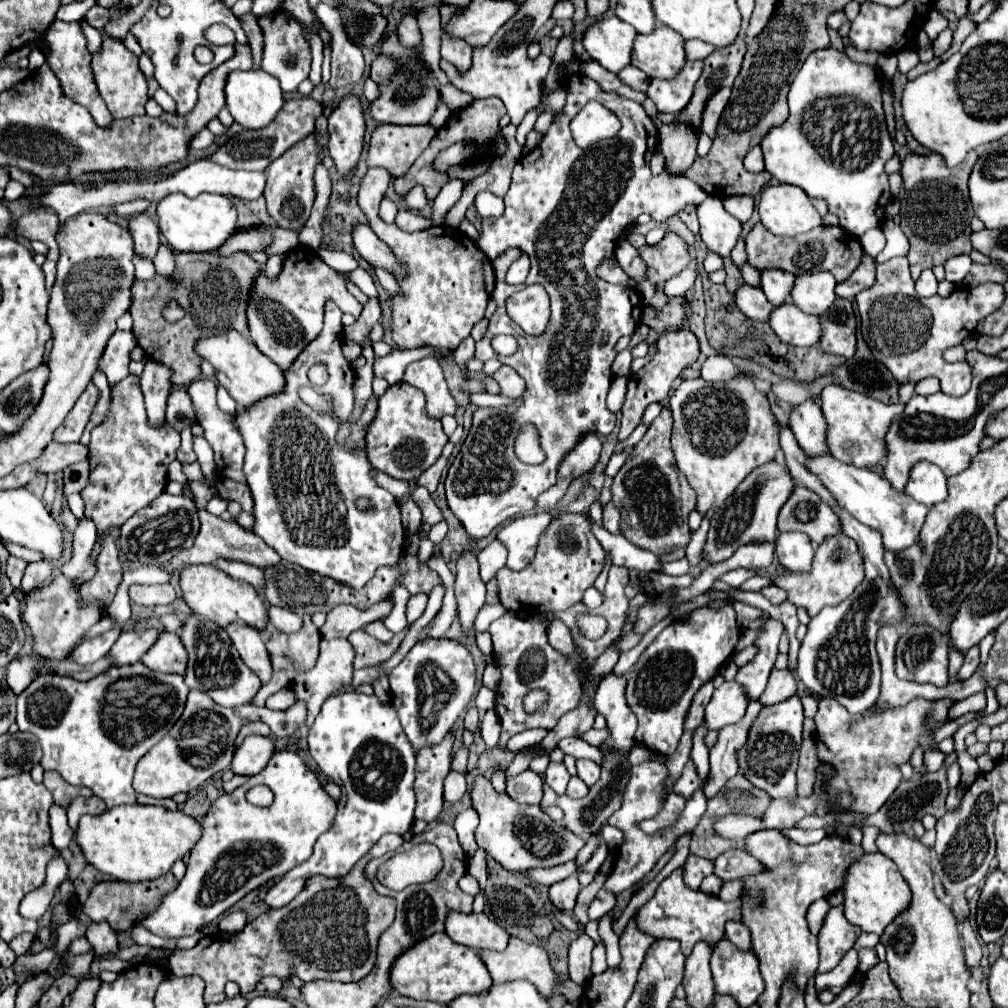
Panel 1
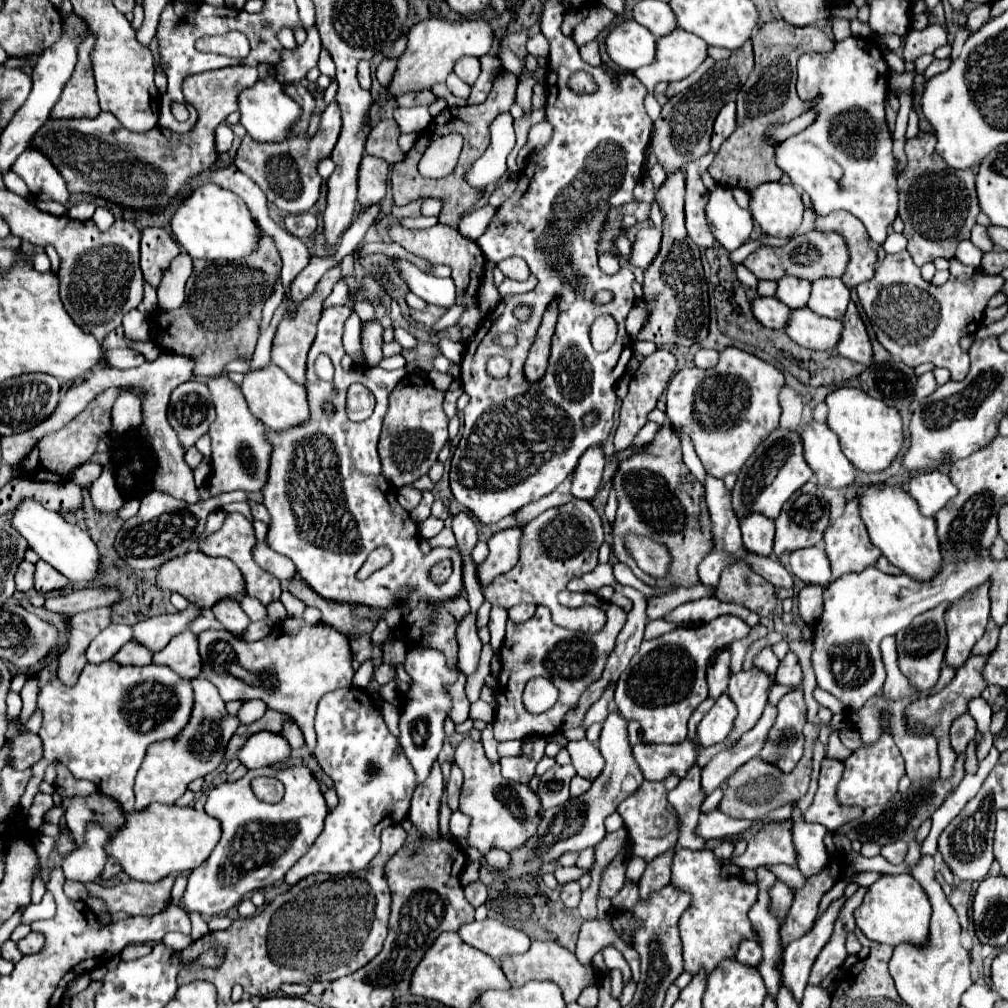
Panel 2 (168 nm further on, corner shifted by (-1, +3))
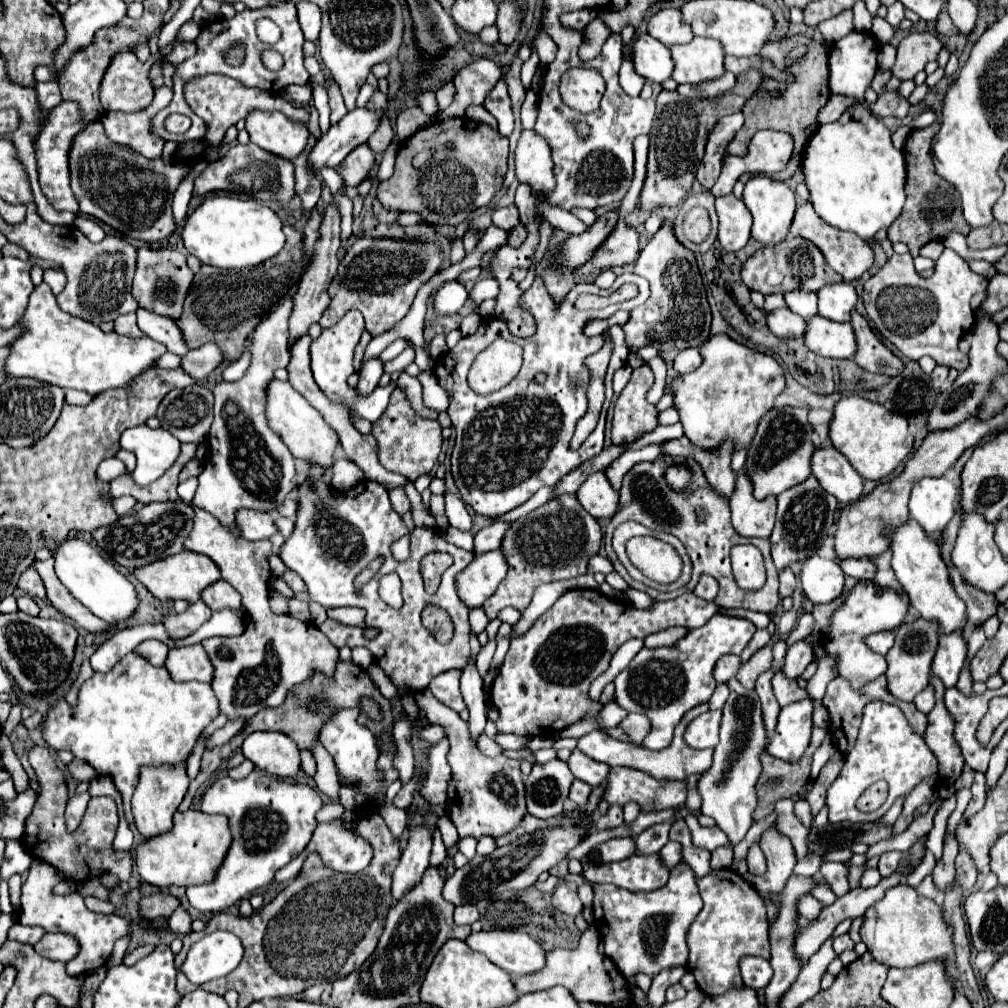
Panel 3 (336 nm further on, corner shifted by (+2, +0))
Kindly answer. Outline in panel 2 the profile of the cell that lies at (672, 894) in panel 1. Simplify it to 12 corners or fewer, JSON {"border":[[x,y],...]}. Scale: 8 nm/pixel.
{"border":[[677,849],[685,971],[709,977],[759,943],[757,885],[721,877],[713,851]]}

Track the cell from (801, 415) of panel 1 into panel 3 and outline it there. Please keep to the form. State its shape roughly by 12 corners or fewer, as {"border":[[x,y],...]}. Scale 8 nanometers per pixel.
{"border":[[816,446],[812,476],[840,504],[862,494],[864,480],[834,446]]}

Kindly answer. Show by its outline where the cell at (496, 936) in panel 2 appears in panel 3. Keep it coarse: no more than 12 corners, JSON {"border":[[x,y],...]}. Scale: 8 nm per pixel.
{"border":[[480,930],[466,944],[510,976],[544,966],[542,946],[518,930]]}

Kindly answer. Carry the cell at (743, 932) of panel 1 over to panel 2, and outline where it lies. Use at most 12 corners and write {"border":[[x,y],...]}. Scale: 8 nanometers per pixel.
{"border":[[755,941],[739,945],[737,961],[757,967],[763,951]]}

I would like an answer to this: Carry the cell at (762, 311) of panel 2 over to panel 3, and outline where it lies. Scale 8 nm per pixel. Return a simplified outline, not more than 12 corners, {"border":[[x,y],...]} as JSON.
{"border":[[788,308],[766,314],[778,338],[802,338],[806,320]]}

